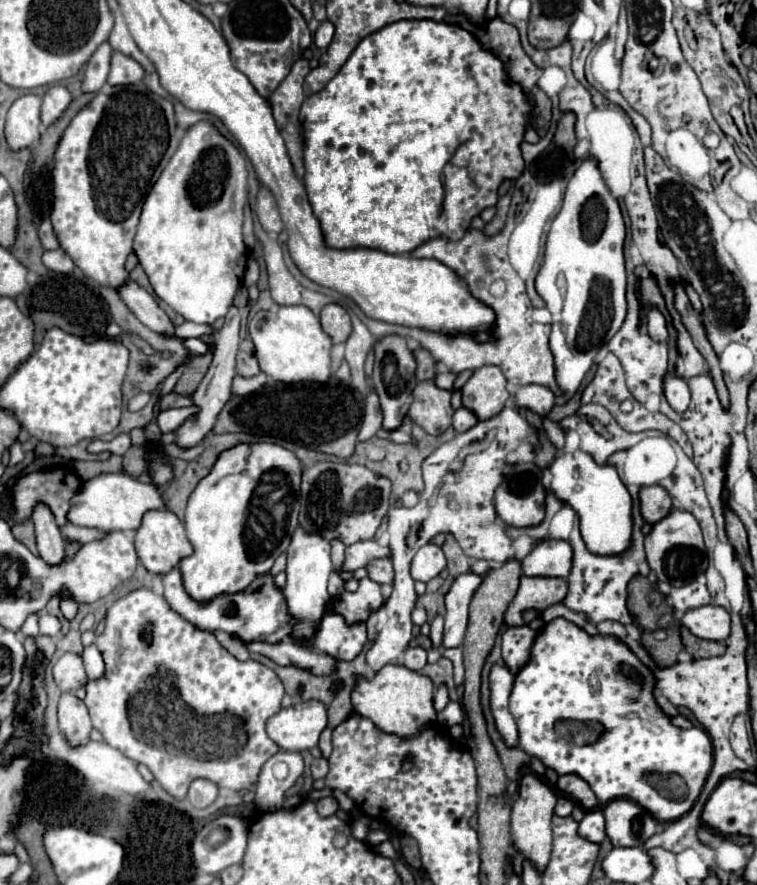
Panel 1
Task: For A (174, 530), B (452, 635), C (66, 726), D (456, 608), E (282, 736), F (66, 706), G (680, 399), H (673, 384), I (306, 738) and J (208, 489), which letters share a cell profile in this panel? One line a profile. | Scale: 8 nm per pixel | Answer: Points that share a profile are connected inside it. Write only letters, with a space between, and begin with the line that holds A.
A
B D
C F
E I
G H
J

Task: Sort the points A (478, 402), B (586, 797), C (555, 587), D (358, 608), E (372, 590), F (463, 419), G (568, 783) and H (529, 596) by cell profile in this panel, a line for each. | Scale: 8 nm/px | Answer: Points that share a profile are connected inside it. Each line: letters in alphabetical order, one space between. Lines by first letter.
A
B G
C H
D E
F

